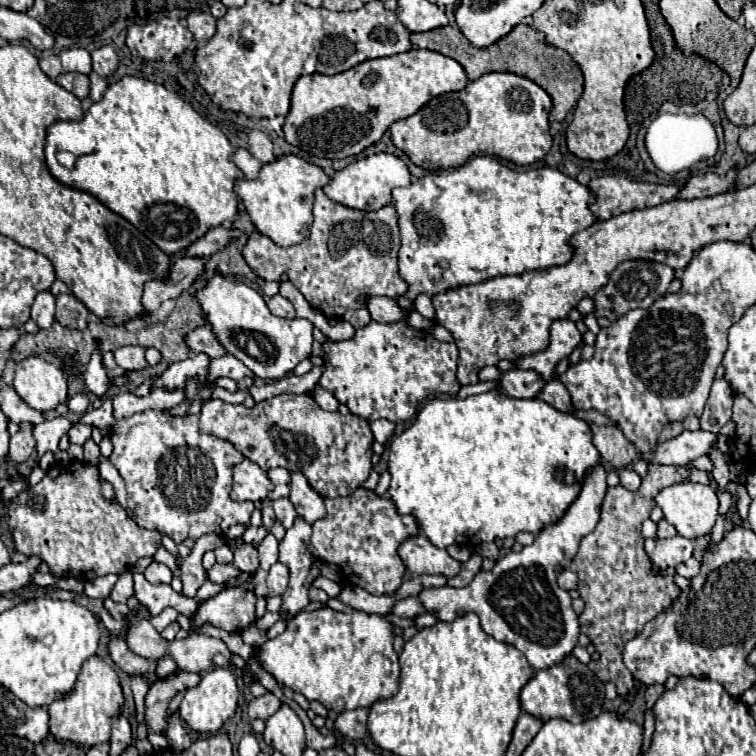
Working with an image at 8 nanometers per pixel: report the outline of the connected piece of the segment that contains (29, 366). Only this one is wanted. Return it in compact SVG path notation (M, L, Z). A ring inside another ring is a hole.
M31 355L15 367L15 391L33 409L47 413L67 401L65 373L41 355Z

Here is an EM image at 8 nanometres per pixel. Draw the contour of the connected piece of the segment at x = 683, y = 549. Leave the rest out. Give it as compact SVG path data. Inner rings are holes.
M675 535L671 539L657 539L657 547L651 555L653 563L661 569L677 567L681 561L687 561L693 555L693 541Z

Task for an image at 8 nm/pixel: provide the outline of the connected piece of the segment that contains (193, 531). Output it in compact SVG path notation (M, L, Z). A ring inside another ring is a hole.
M143 411L133 417L119 419L111 429L113 453L109 461L119 471L127 485L127 509L131 519L145 529L157 529L169 535L177 545L191 537L197 541L205 533L215 533L223 537L231 525L249 525L253 503L235 503L229 499L231 493L231 473L233 465L241 463L245 457L237 449L223 449L223 441L213 435L199 433L199 415L171 417L167 411Z

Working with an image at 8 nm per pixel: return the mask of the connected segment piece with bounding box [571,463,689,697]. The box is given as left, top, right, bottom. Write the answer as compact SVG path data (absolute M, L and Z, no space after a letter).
M651 463L647 477L637 491L627 491L621 485L609 487L601 505L601 521L595 531L581 541L571 563L571 569L579 575L579 593L585 601L585 611L579 615L581 633L591 639L601 655L599 661L589 663L587 667L603 683L615 683L621 697L635 695L635 679L621 659L625 643L641 633L645 623L667 609L681 593L671 575L661 575L653 567L643 549L641 535L641 523L649 519L657 493L667 485L681 481L689 481L689 467Z

